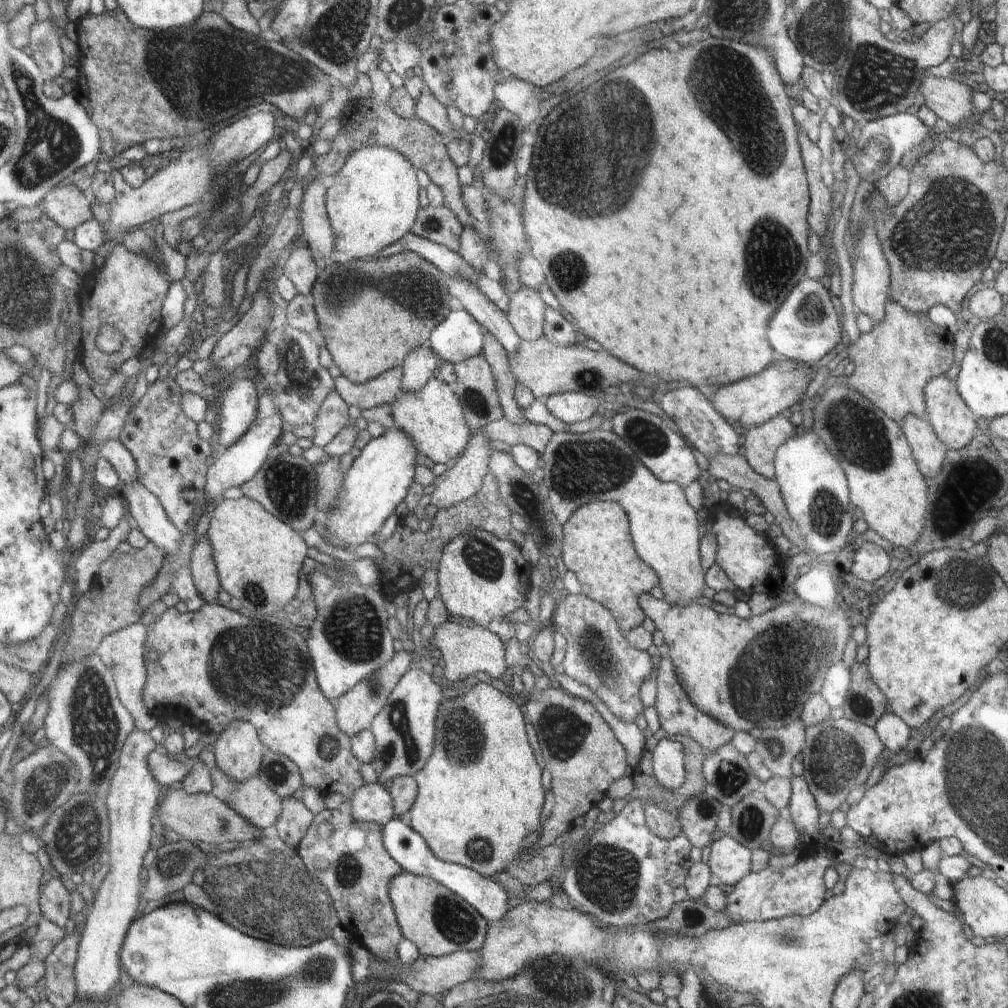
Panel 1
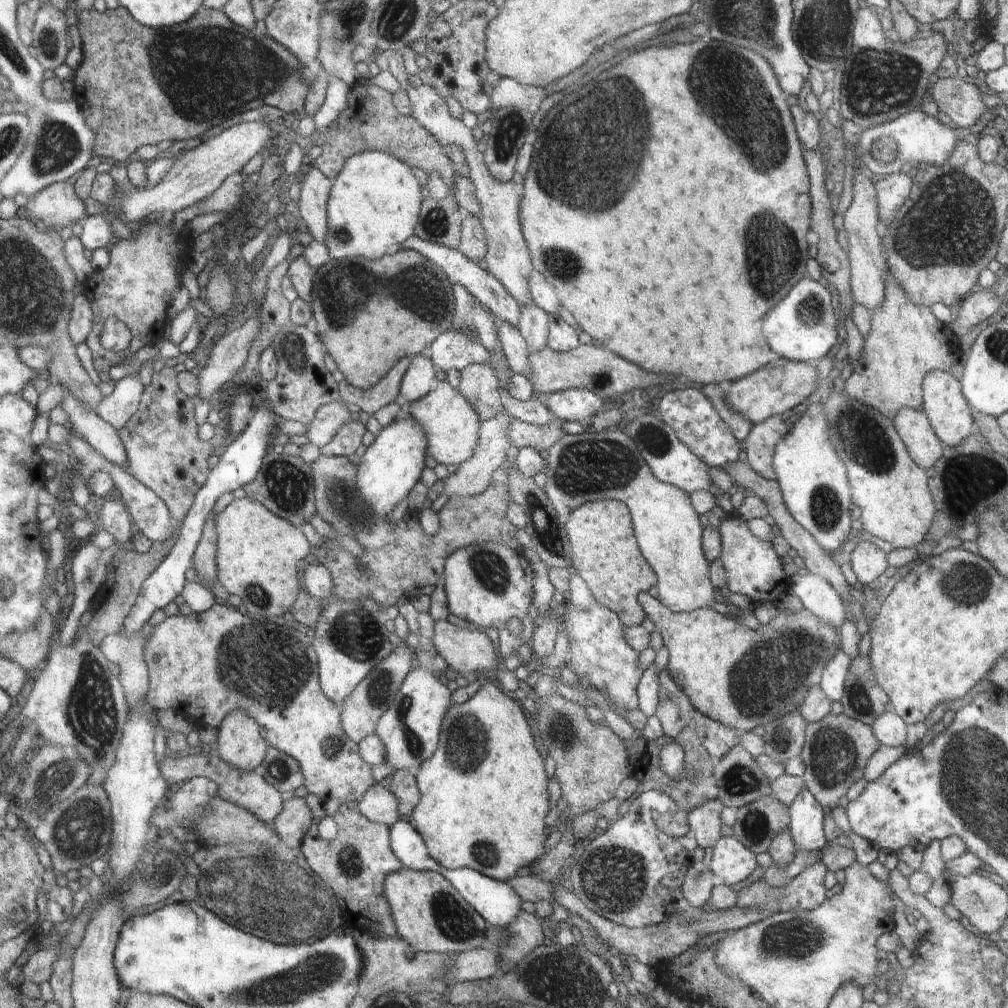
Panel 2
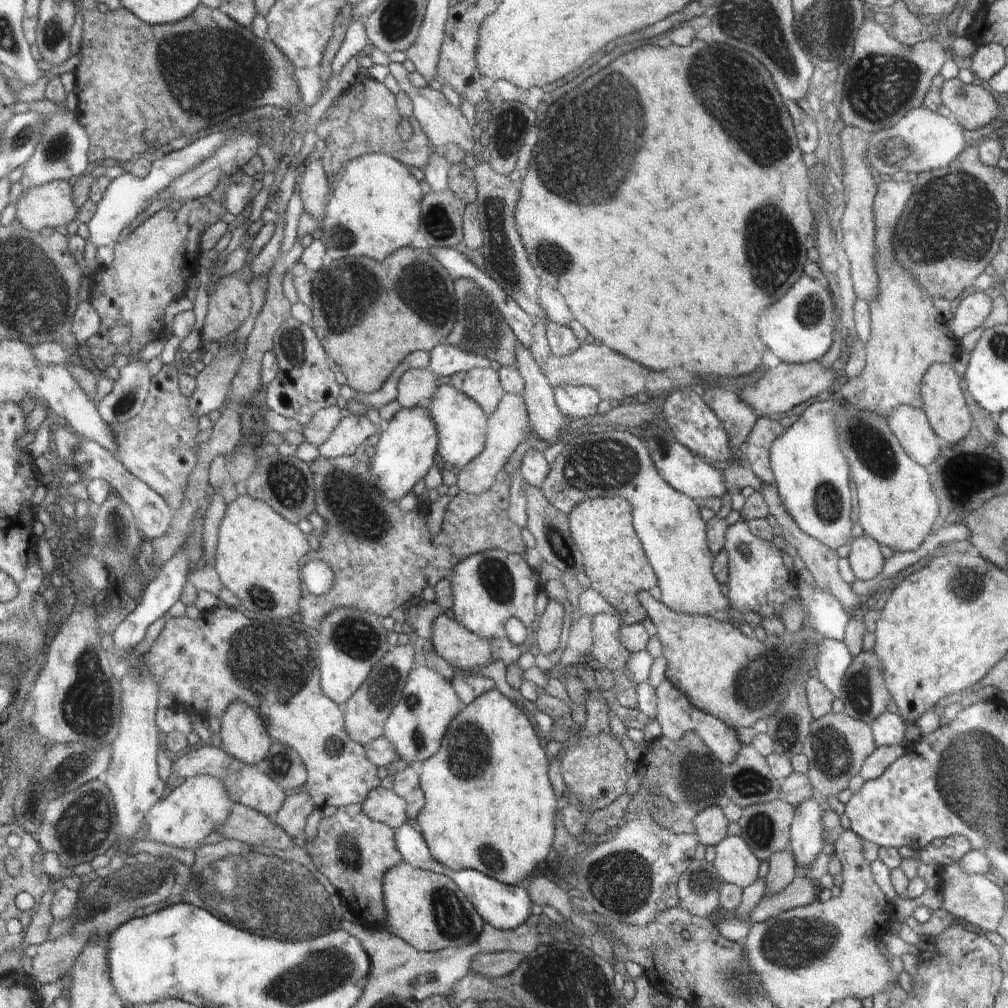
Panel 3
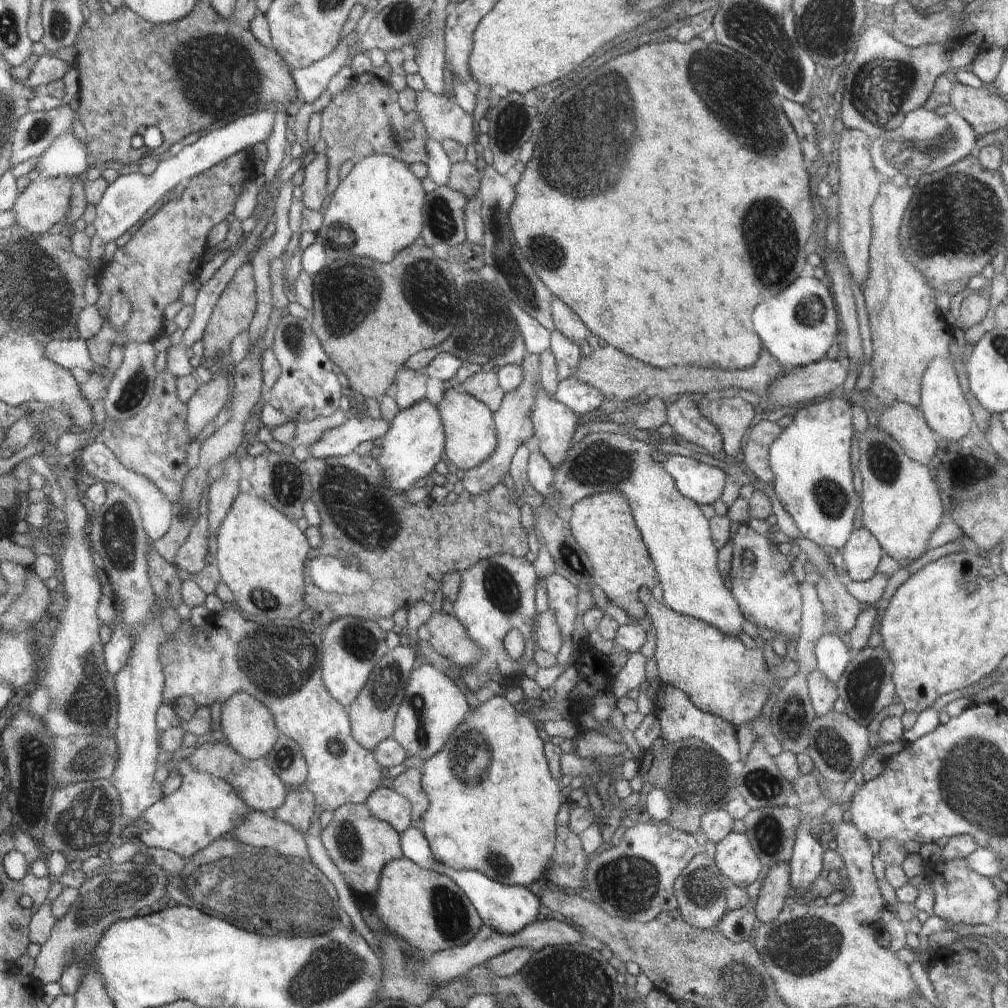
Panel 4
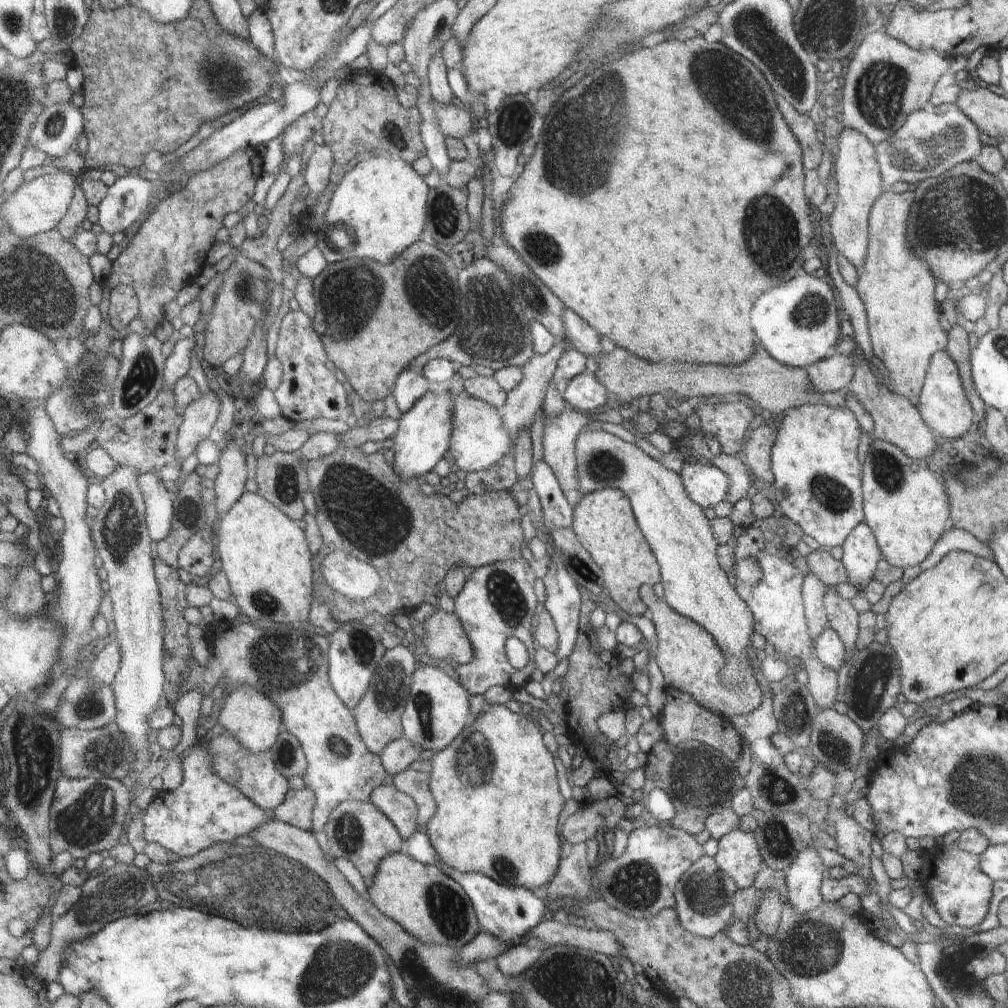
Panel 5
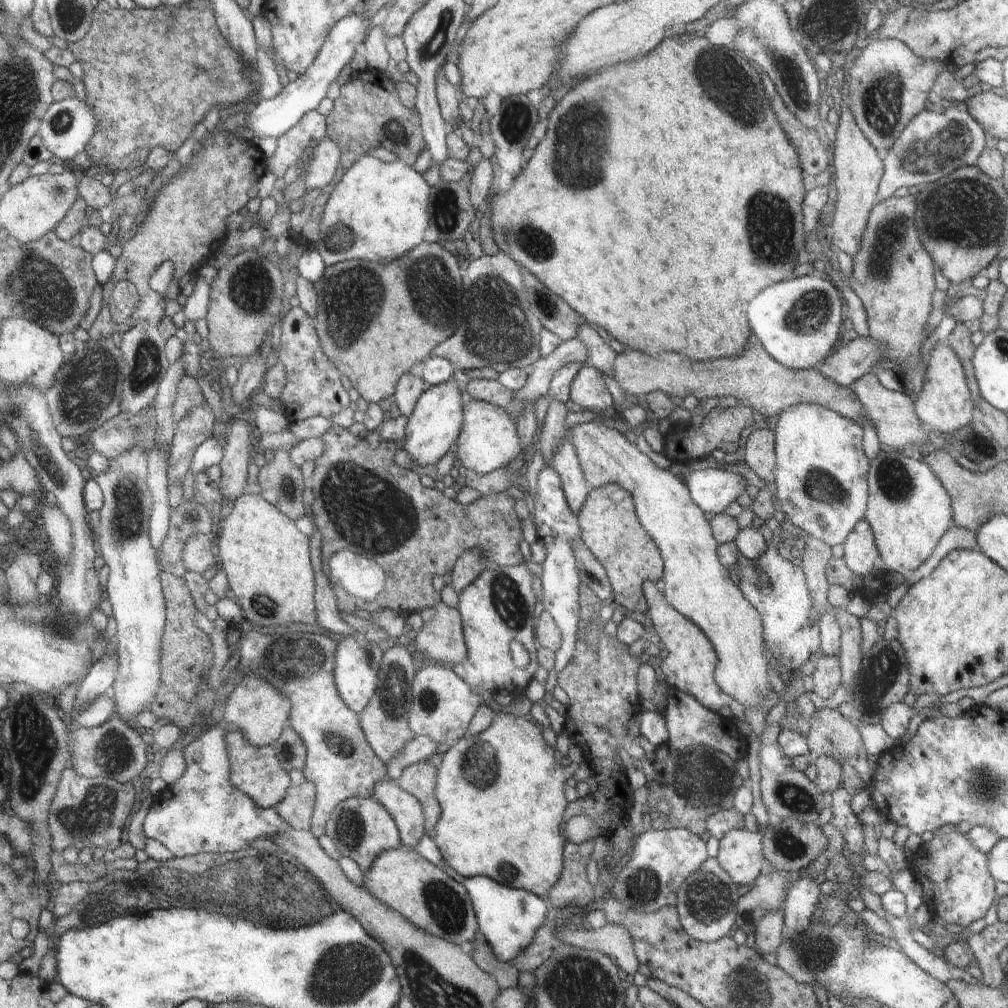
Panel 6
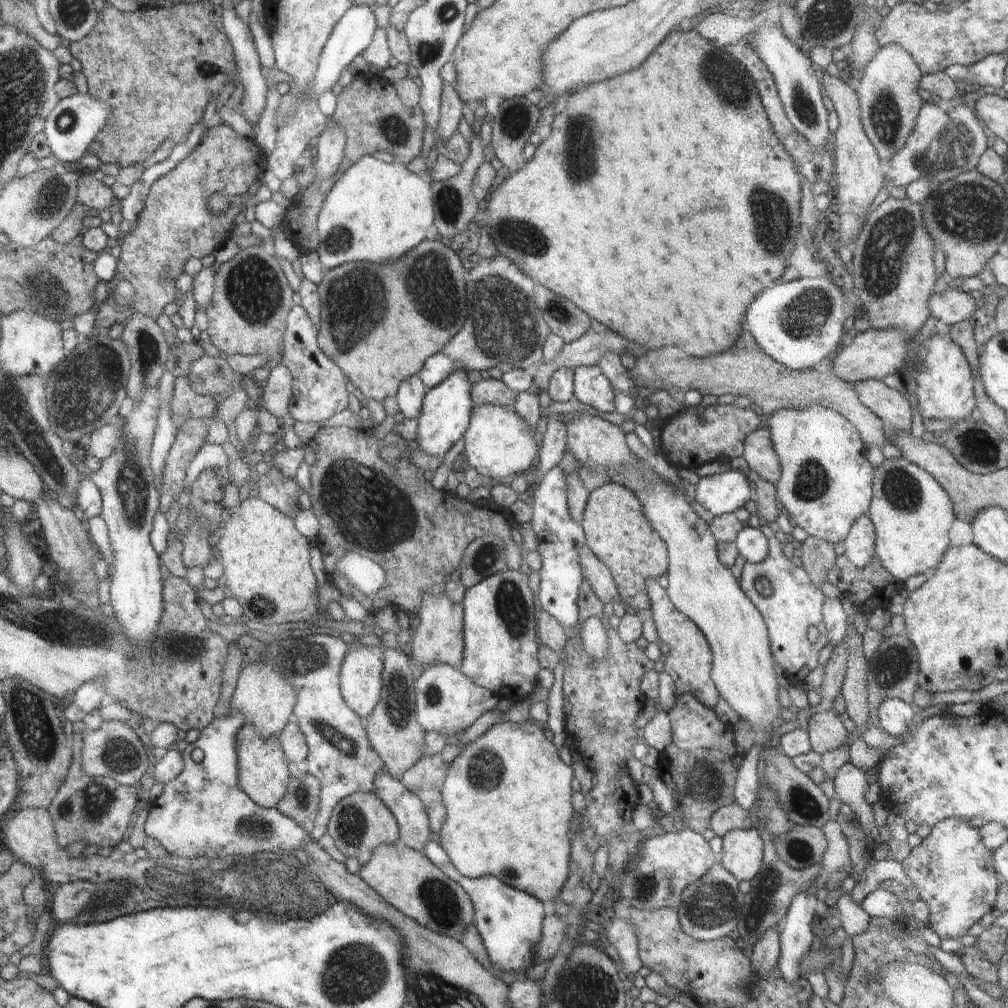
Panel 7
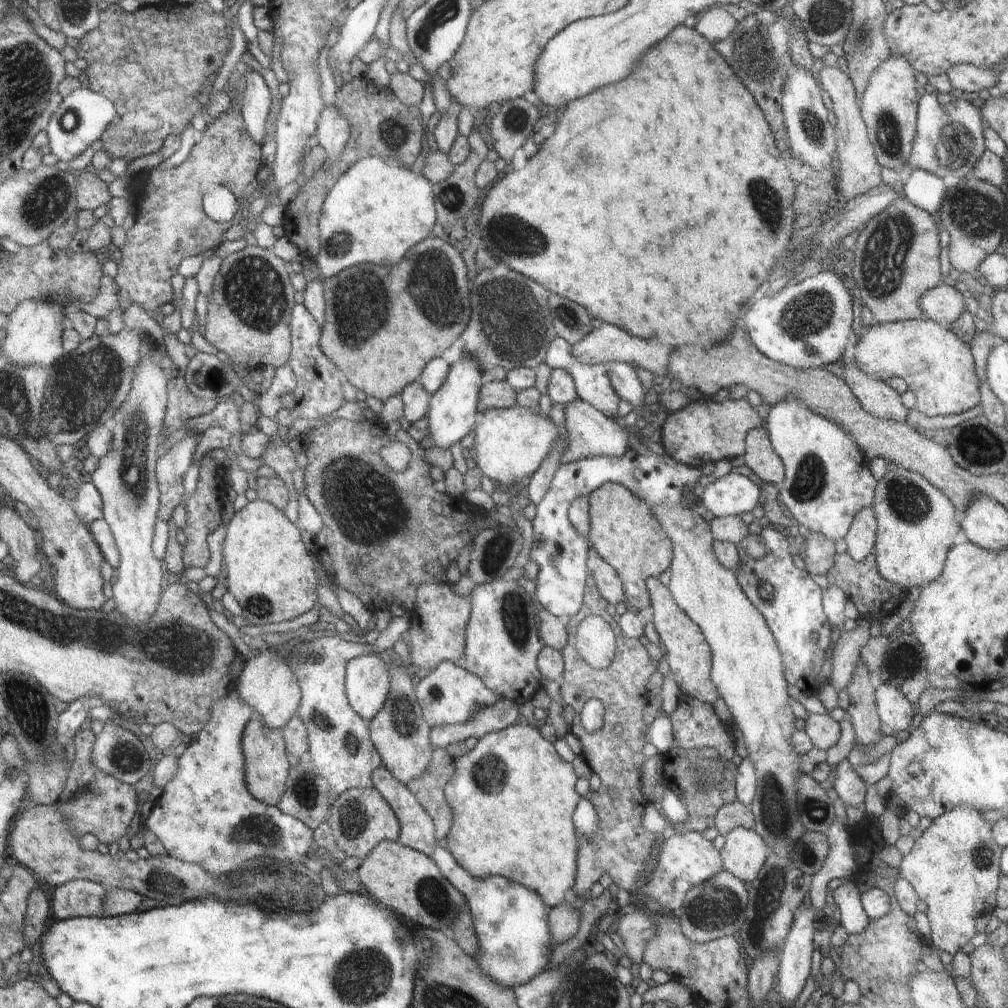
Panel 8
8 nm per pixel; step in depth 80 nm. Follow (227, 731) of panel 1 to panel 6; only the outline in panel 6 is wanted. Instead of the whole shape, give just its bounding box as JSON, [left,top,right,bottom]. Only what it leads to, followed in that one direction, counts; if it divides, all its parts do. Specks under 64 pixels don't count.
[221,672,290,746]

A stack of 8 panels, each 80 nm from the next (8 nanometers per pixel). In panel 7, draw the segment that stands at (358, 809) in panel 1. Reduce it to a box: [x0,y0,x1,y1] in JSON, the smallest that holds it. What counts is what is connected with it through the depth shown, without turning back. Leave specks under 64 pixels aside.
[373,770,435,853]

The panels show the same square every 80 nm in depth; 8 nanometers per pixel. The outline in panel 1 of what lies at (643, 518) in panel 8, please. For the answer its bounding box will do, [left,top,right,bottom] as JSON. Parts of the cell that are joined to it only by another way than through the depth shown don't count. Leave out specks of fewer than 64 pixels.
[559,501,660,633]

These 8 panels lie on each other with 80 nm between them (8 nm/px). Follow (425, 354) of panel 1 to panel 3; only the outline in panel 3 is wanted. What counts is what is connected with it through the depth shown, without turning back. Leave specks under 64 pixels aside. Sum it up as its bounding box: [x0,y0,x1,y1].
[397,367,435,409]

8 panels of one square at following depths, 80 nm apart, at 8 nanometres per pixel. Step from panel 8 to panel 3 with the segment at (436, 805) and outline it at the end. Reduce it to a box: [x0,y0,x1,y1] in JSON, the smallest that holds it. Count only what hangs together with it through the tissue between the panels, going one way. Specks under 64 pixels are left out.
[393,766,424,819]

